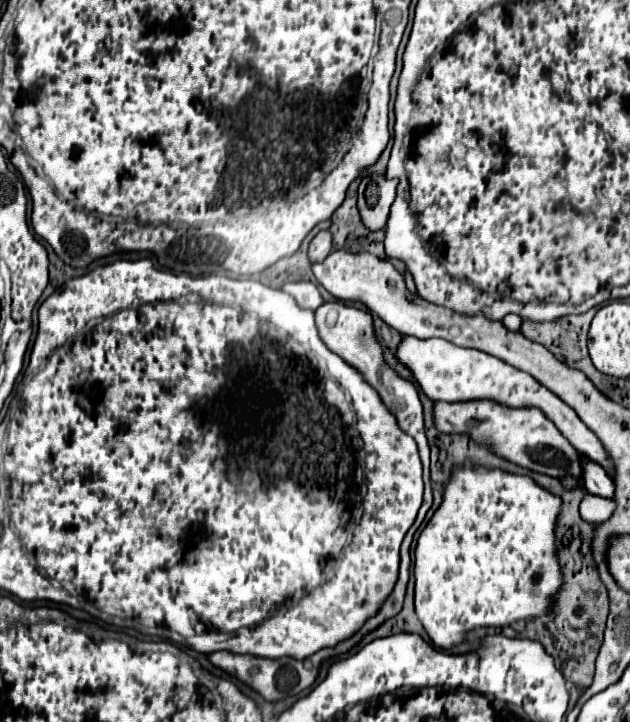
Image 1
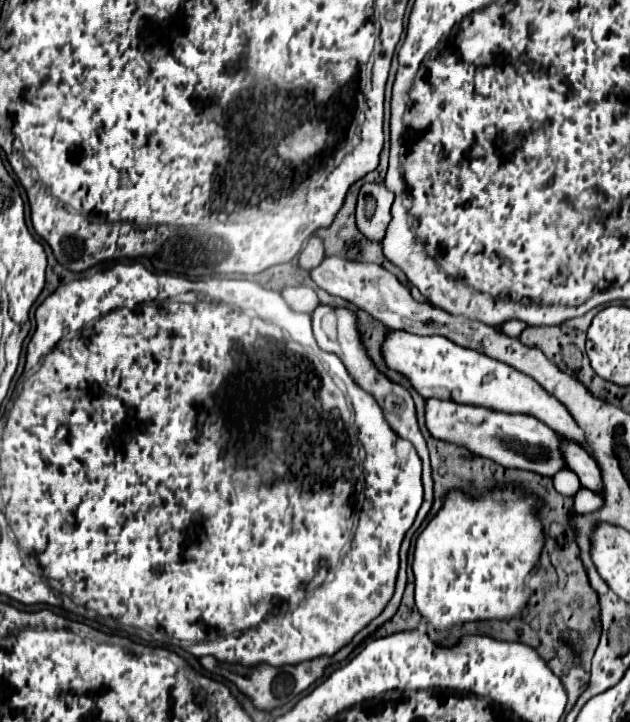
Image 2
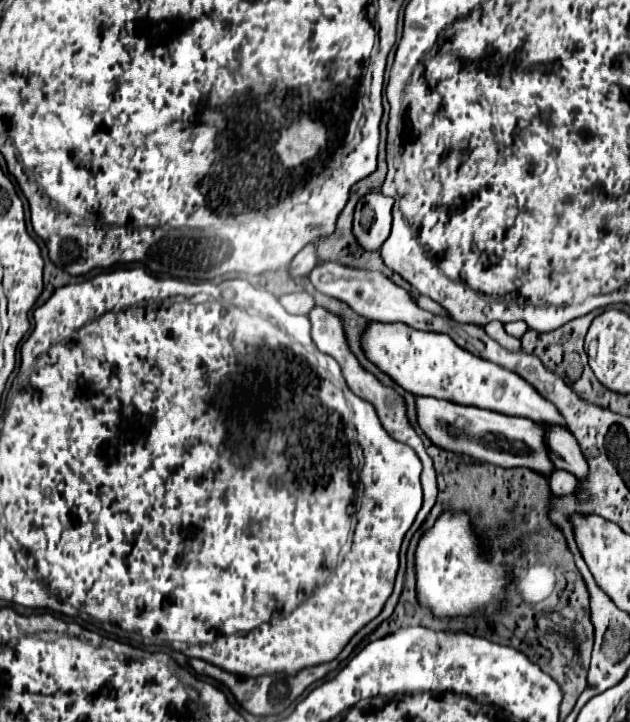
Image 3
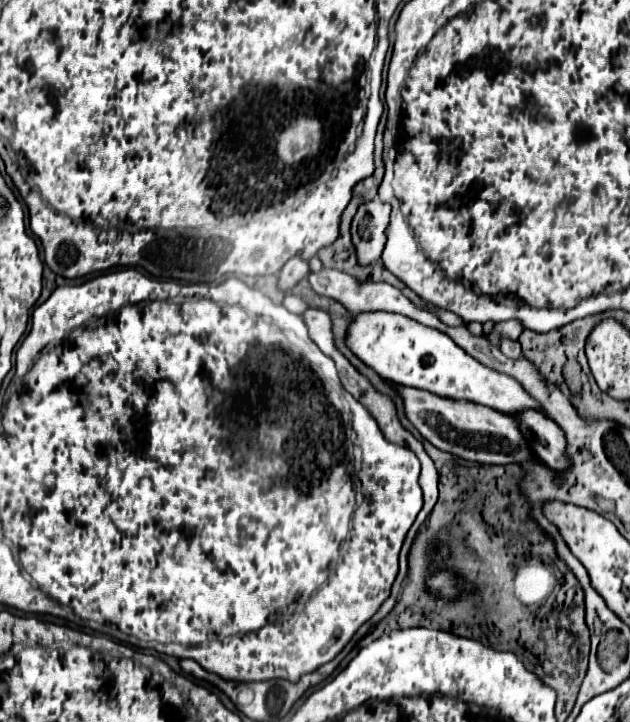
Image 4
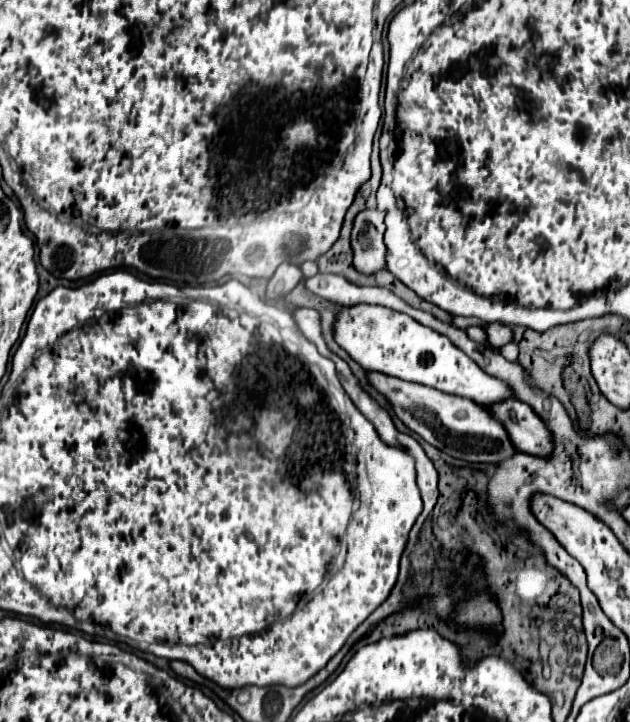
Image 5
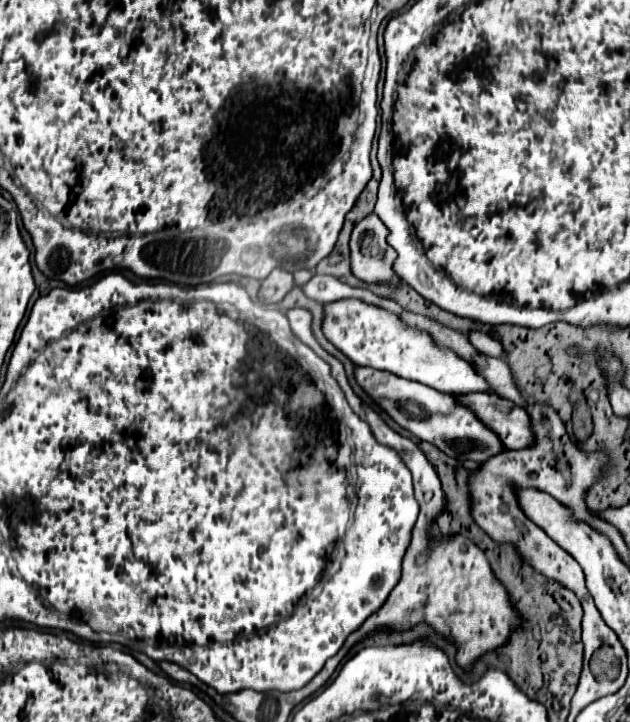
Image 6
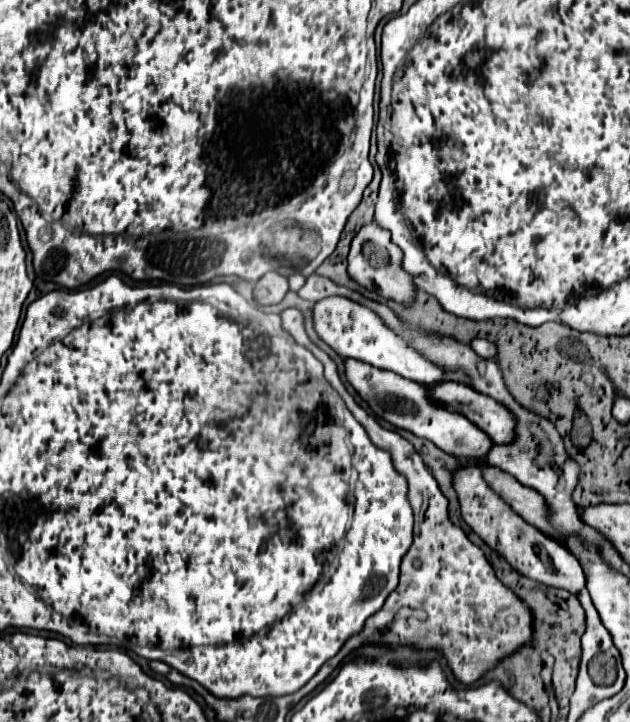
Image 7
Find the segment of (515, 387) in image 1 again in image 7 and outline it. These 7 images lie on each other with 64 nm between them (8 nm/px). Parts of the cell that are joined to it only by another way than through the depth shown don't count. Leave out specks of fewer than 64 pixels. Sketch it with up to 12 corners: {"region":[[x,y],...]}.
{"region":[[348,298],[314,304],[316,334],[342,358],[420,384],[444,372]]}

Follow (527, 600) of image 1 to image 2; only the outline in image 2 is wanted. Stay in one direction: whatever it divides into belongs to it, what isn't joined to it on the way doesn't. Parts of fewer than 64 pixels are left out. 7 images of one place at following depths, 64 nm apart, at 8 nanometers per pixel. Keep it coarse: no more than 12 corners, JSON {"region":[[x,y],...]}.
{"region":[[448,496],[418,536],[436,630],[512,618],[542,552],[538,498]]}

